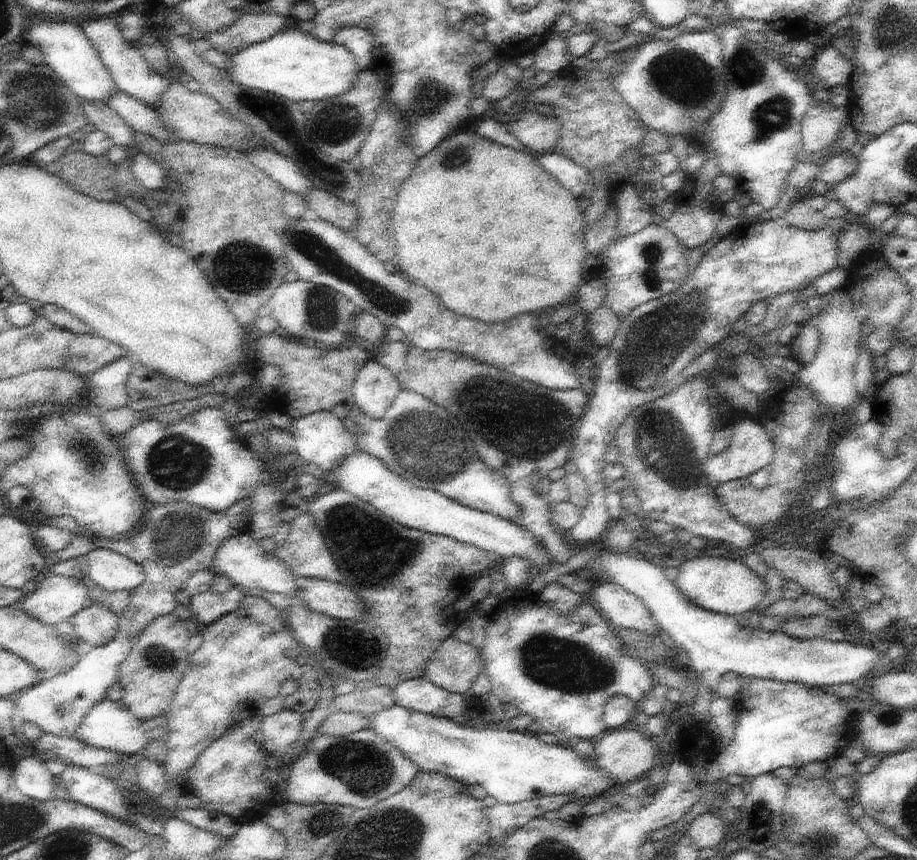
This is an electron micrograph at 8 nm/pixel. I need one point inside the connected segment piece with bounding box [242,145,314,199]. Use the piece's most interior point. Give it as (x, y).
(283, 170)

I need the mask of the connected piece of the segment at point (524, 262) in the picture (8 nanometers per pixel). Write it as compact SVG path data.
M461 128L448 138L445 138L434 150L431 150L418 159L418 164L410 172L410 176L402 182L400 192L393 210L393 228L396 239L396 263L401 268L400 272L416 282L422 283L426 288L430 288L444 306L450 308L459 315L476 318L484 322L508 322L520 314L526 312L536 312L548 308L558 308L576 298L579 288L584 283L583 267L586 260L586 240L584 240L584 228L586 220L584 213L578 206L578 200L566 186L562 186L560 180L556 180L550 172L542 168L542 164L533 152L522 152L508 146L482 137L476 130Z

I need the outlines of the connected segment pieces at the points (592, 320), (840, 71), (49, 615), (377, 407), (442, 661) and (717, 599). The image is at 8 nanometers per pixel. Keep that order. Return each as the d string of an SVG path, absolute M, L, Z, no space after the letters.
M602 304L587 319L587 337L598 346L606 346L614 340L624 316L616 314L608 304Z
M827 44L814 59L813 80L827 88L849 84L852 76L852 62L834 46Z
M48 571L37 581L36 590L22 600L22 610L40 622L57 625L69 621L94 603L82 577L68 578Z
M368 360L354 383L356 409L366 416L382 418L401 390L399 378L389 368Z
M451 634L430 658L426 678L434 686L465 695L472 692L472 684L483 668L481 654L473 643L459 641Z
M712 552L704 557L684 559L678 567L676 586L686 598L703 609L739 616L754 610L766 596L769 588L763 578L742 561Z

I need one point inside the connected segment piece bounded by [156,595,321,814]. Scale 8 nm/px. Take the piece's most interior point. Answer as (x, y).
(245, 657)

